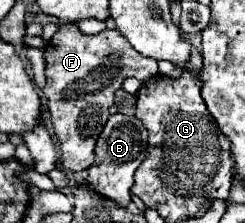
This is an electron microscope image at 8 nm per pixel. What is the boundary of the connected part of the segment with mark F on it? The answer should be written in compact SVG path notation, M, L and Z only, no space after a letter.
M61 24L45 48L47 84L43 94L53 120L53 130L61 144L61 166L69 172L87 170L95 160L95 142L109 118L113 94L123 80L135 76L145 82L157 76L157 60L139 54L117 28L107 28L95 36L83 34L77 24Z

